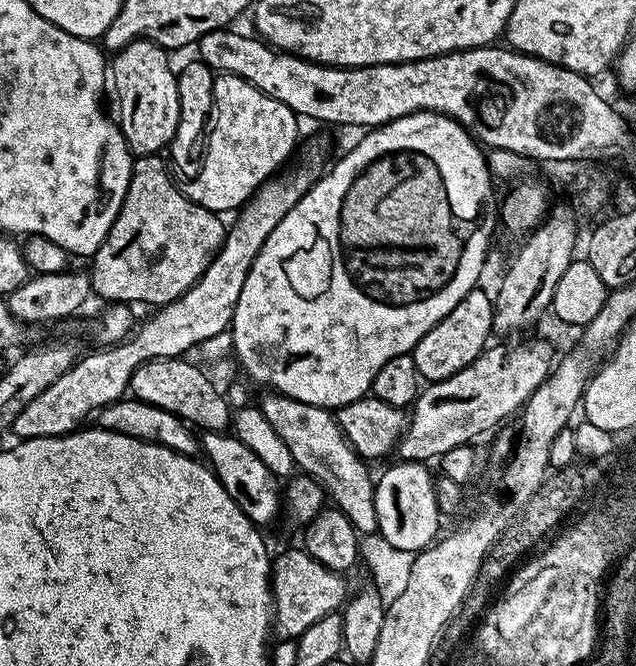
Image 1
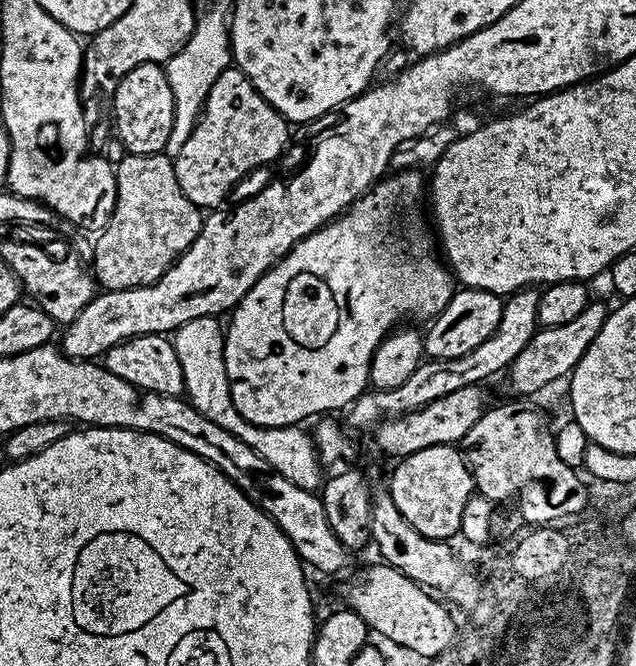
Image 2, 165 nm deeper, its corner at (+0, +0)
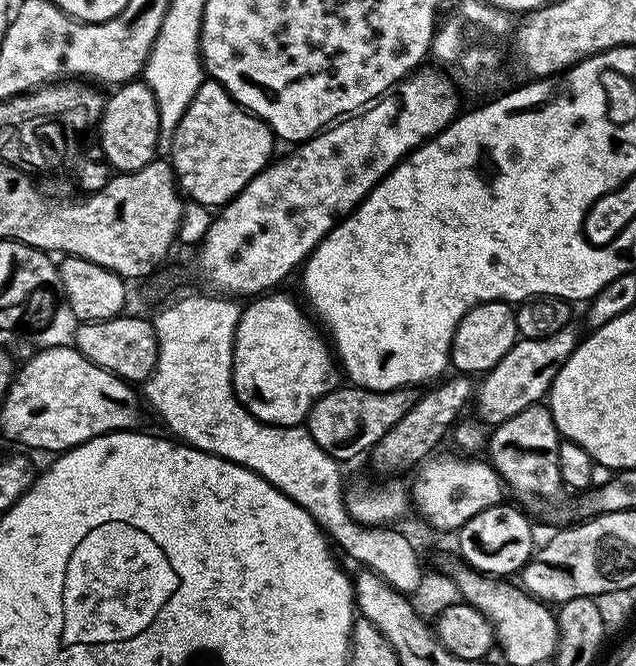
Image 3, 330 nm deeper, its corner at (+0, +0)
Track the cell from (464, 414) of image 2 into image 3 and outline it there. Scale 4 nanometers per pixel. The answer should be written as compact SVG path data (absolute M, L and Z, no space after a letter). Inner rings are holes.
M571 323L558 330L558 334L550 334L546 338L517 339L516 345L505 354L502 362L483 373L481 380L484 381L481 384L479 381L474 392L474 408L480 411L479 419L485 425L495 426L506 422L506 418L522 414L522 410L531 404L541 403L547 397L552 390L554 378L558 378L558 370L566 366L570 354L574 354L576 345L582 339L582 332L576 327L575 323Z

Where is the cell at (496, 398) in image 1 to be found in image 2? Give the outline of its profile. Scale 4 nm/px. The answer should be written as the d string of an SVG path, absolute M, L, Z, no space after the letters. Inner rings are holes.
M589 302L586 310L582 310L582 314L574 318L574 322L565 322L563 326L550 326L537 330L530 338L530 342L526 342L522 354L518 354L518 358L514 358L514 362L506 369L508 384L516 391L513 393L520 398L532 398L535 397L535 392L542 391L547 384L560 379L563 381L578 366L590 342L598 338L598 330L602 330L609 311L609 305Z

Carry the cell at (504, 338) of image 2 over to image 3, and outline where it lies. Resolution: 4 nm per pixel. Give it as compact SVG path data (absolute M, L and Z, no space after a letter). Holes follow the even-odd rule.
M337 386L314 402L308 412L308 433L335 460L347 462L372 449L376 443L414 406L418 392L416 388L399 388L389 392L375 392L355 386Z

